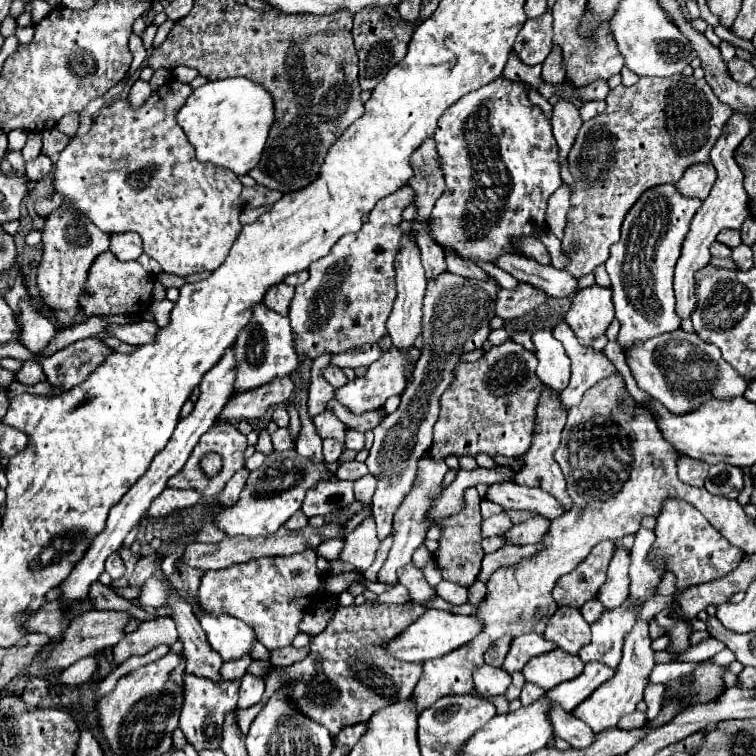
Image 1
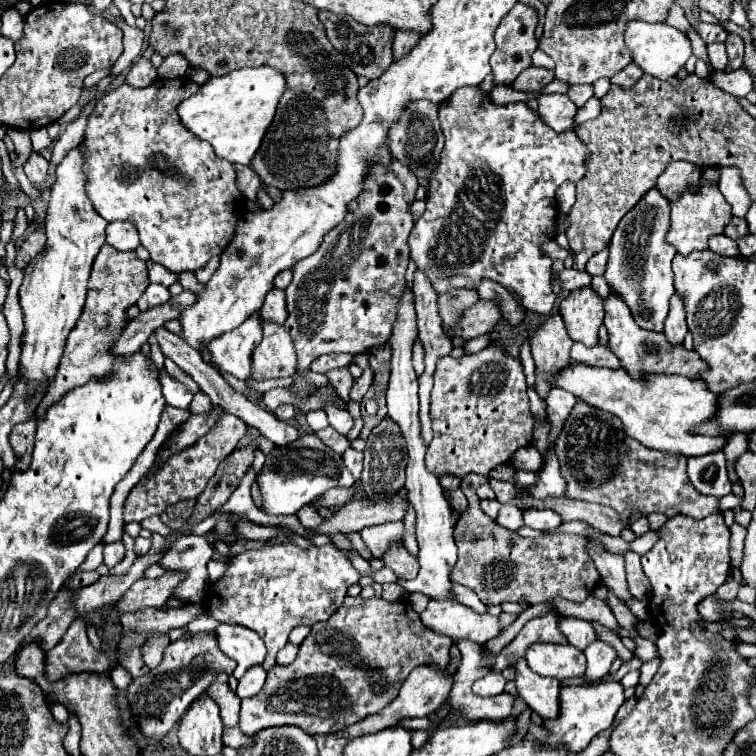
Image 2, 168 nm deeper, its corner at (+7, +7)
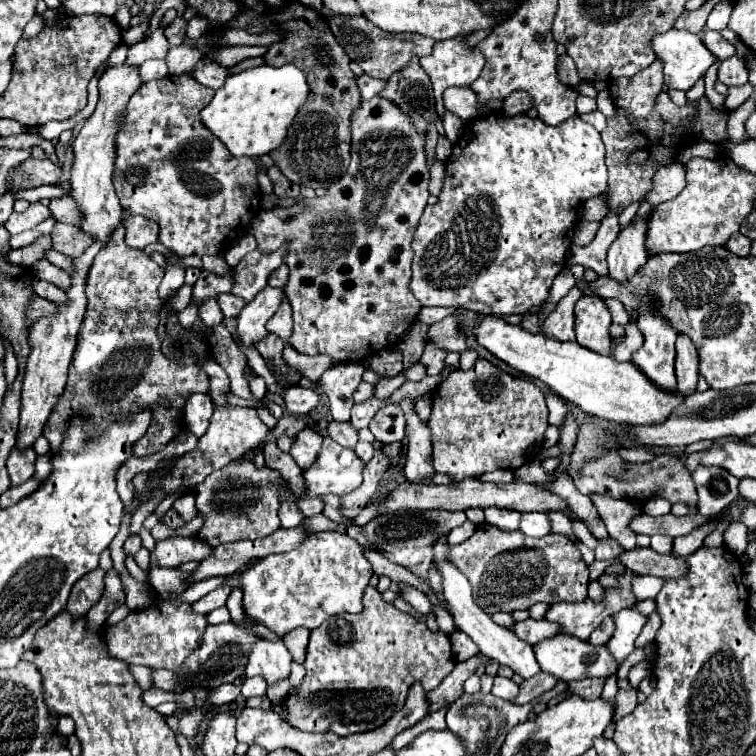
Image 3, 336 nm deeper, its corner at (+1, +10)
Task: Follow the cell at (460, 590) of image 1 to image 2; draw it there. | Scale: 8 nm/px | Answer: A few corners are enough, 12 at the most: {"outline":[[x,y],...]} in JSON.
{"outline":[[455,585],[457,601],[477,613],[487,613],[487,607],[479,601],[471,589]]}

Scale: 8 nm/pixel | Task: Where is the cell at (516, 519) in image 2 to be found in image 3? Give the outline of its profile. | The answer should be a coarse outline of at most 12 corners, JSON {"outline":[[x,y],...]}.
{"outline":[[525,512],[519,530],[531,538],[551,532],[543,512]]}

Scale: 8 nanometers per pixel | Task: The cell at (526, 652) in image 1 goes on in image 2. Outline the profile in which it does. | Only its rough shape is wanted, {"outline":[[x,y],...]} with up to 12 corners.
{"outline":[[559,613],[527,621],[499,653],[493,671],[525,655],[533,643],[567,643],[559,631]]}

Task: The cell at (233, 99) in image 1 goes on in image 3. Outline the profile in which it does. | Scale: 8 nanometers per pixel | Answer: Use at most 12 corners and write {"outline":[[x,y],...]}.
{"outline":[[295,64],[227,76],[199,118],[233,156],[281,146],[307,100]]}

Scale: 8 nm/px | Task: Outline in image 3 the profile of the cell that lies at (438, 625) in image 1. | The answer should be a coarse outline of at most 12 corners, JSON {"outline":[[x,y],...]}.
{"outline":[[547,620],[513,622],[509,630],[529,644],[555,636],[559,626]]}

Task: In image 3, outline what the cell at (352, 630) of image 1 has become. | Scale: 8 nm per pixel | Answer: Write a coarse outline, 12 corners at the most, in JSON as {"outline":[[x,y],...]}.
{"outline":[[363,592],[311,630],[271,710],[339,736],[377,728],[455,668],[445,632]]}

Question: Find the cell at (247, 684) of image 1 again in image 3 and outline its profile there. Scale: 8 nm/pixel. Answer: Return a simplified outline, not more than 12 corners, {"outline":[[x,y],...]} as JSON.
{"outline":[[263,676],[245,678],[241,696],[263,696],[267,682]]}

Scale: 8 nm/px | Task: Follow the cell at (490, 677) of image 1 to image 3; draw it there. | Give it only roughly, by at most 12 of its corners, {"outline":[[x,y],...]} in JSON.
{"outline":[[495,676],[491,694],[503,700],[513,700],[519,686]]}

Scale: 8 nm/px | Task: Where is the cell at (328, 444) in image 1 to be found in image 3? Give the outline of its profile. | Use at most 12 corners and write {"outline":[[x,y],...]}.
{"outline":[[335,422],[327,434],[343,448],[355,448],[357,430],[351,422]]}

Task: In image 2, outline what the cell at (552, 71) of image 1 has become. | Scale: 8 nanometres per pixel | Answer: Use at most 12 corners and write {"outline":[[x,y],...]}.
{"outline":[[541,67],[525,69],[511,87],[541,93],[553,73]]}

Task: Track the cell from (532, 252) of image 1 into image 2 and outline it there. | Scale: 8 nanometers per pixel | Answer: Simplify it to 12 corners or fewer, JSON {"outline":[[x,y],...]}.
{"outline":[[553,239],[543,245],[543,253],[551,259],[565,259],[569,249],[559,247]]}

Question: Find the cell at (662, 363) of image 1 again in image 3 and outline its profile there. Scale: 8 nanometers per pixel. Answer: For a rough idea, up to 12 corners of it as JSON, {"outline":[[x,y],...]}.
{"outline":[[629,224],[607,252],[609,278],[627,284],[647,262],[645,226]]}

